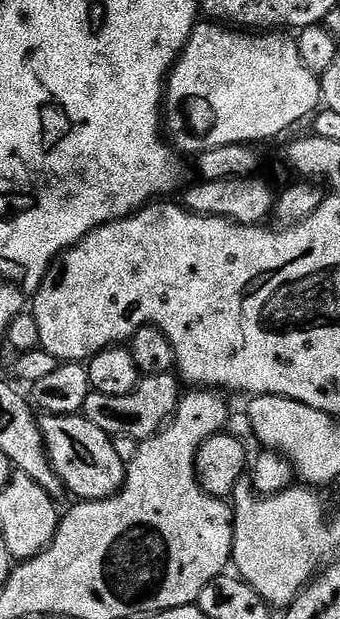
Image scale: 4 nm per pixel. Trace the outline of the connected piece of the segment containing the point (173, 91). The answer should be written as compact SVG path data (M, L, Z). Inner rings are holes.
M218 21L199 22L164 88L164 131L169 142L194 157L224 145L258 145L261 139L284 134L301 119L310 119L322 103L322 84L316 72L304 65L297 42L286 35L231 29Z

